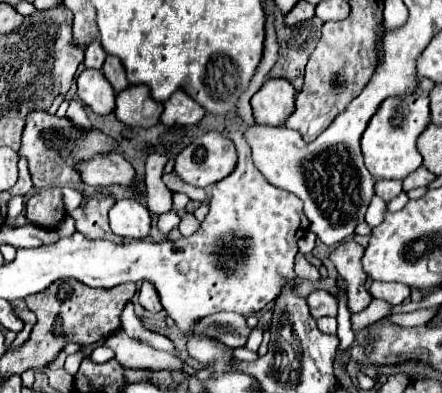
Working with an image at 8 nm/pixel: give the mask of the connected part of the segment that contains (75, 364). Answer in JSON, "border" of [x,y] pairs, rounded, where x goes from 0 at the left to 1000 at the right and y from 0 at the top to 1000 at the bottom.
{"border":[[[172,896],[172,901],[154,906],[154,911],[149,911],[149,926],[145,926],[145,941],[149,941],[158,957],[172,957],[186,916],[190,916],[190,901],[186,901],[186,896]]]}

